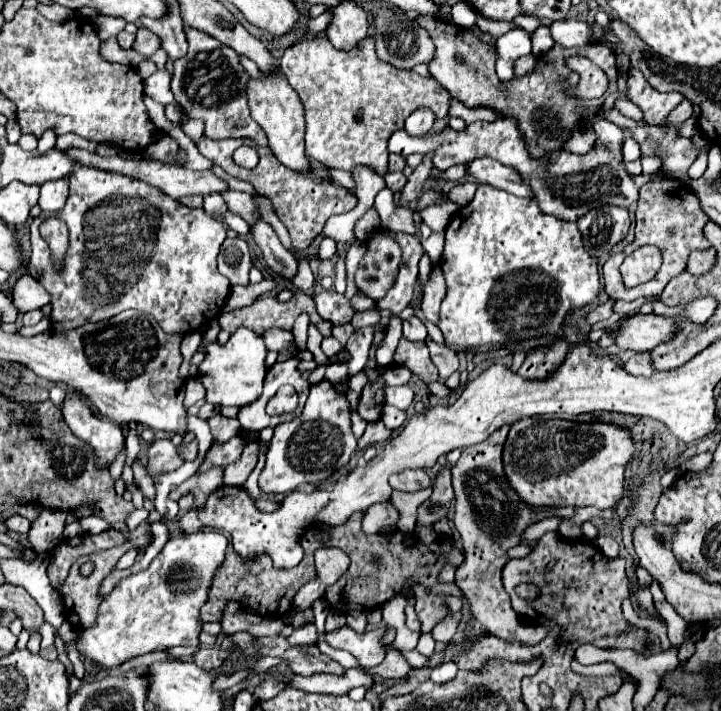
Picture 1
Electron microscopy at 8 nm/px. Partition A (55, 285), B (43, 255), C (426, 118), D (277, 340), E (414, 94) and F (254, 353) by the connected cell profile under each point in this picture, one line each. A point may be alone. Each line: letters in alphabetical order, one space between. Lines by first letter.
A B
C
D
E
F

